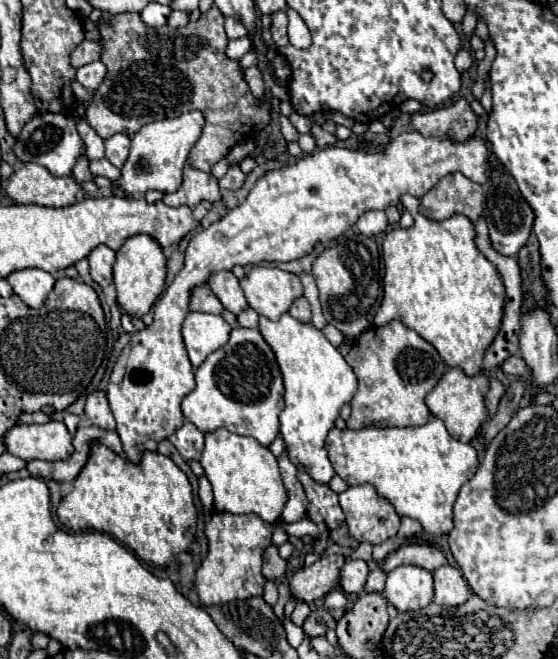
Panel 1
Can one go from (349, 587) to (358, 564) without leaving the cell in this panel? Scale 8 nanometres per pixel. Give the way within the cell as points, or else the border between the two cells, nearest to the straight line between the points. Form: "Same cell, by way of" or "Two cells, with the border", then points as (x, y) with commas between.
Same cell, by way of (353, 570)

